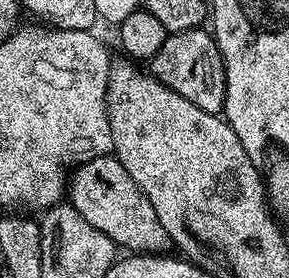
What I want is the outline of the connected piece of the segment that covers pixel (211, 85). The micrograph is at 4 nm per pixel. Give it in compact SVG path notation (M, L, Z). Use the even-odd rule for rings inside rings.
M202 27L191 31L183 31L182 33L168 34L163 47L159 47L159 51L152 61L148 62L147 69L153 78L162 81L167 87L171 87L171 91L183 95L183 99L191 99L191 103L195 103L195 107L203 107L203 111L215 114L220 114L224 110L225 68L223 67L223 59L217 41L208 28Z

